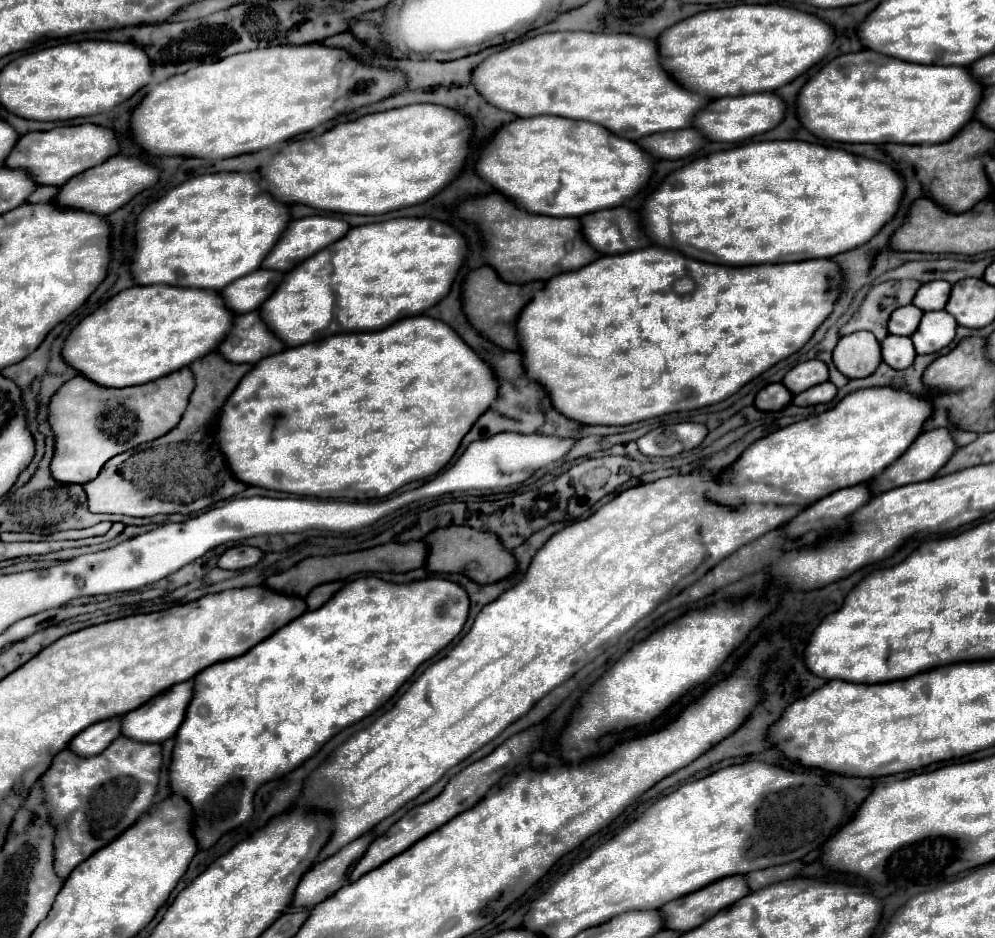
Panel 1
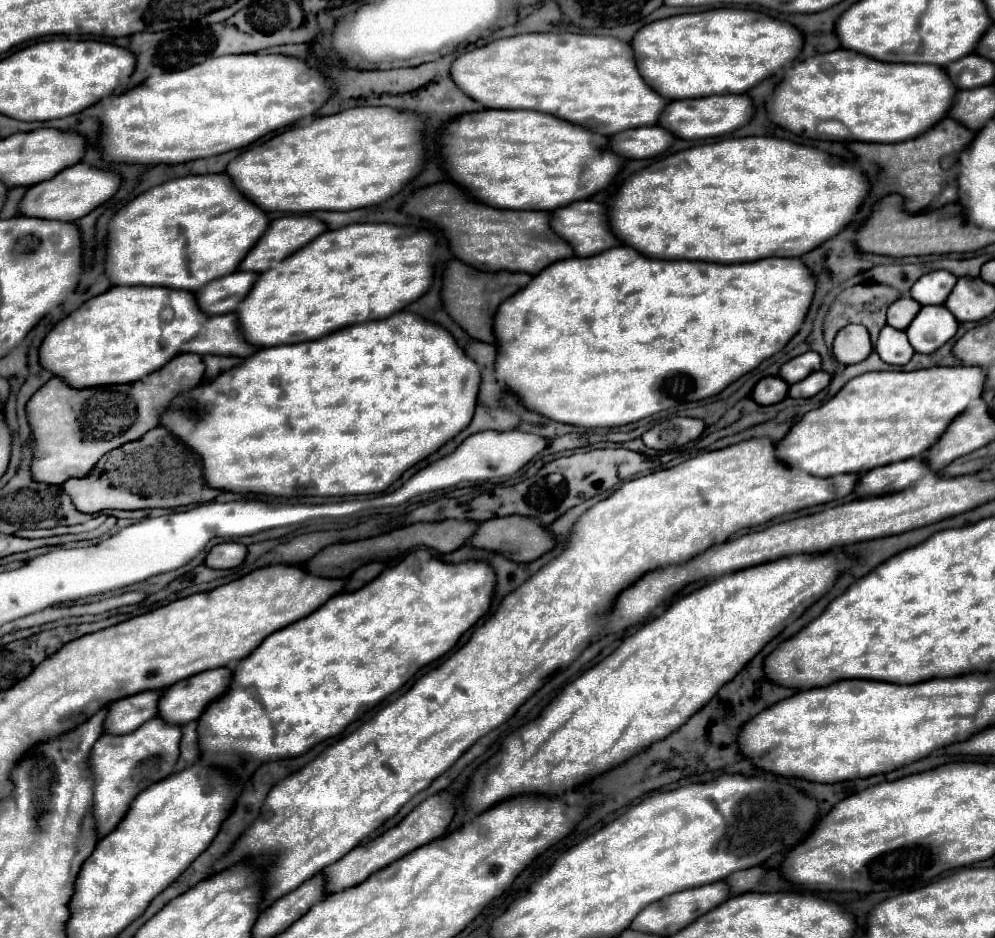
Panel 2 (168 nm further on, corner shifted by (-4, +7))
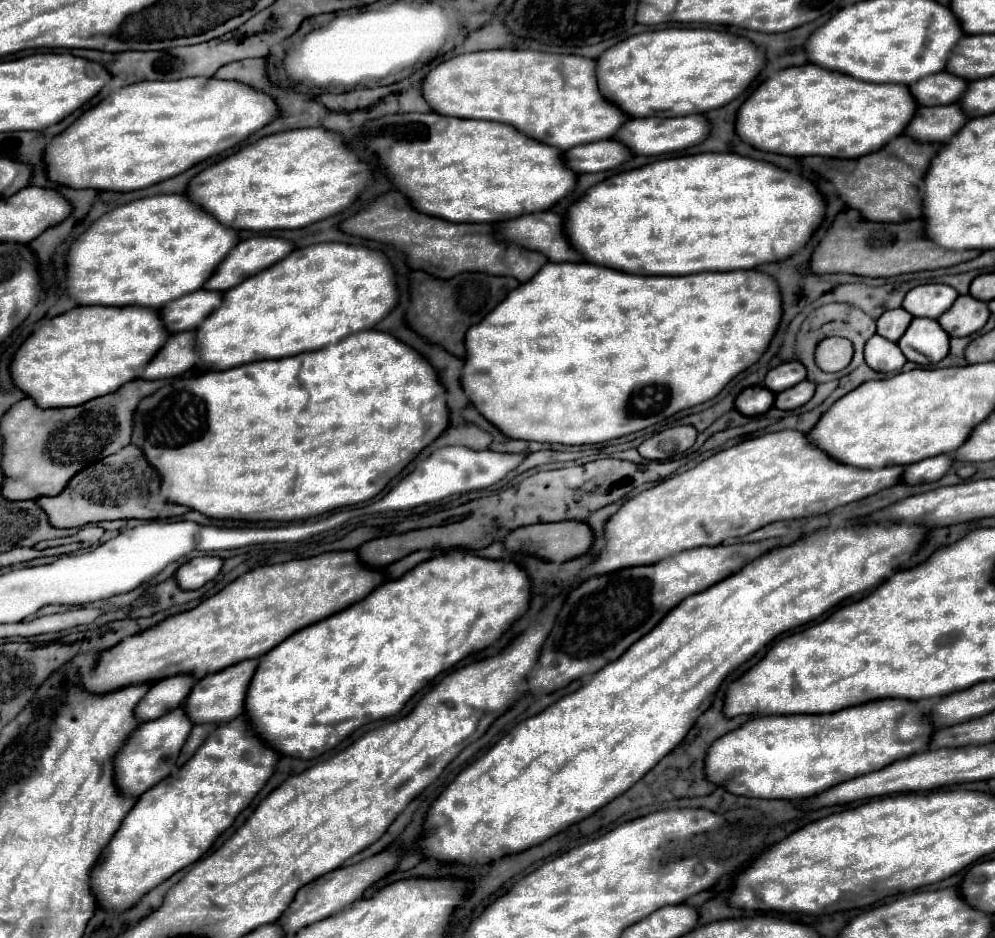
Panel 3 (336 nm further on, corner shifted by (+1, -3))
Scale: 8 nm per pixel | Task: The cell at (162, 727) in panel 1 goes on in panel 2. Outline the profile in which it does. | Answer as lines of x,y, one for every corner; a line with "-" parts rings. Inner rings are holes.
230,667
210,669
208,673
198,673
162,691
158,699
158,717
172,725
196,721
206,705
224,693
230,675
228,669

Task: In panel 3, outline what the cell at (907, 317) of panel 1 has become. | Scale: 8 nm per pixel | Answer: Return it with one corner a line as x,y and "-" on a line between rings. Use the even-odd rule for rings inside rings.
891,309
885,311
879,319
877,319
877,335
889,339
889,341
899,341
901,335
907,331
909,323
911,323
911,313
903,311
903,309

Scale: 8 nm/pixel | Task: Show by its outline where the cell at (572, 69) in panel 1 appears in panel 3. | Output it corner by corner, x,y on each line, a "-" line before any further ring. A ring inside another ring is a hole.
519,49
465,53
431,69
421,81
421,93
439,115
501,121
561,151
595,139
611,139
629,119
599,93
595,61
577,55

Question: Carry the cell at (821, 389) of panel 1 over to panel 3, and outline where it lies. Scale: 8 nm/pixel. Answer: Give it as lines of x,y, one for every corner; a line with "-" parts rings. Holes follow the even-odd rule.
803,381
797,383
795,387
791,387
791,391
781,391
779,395
775,395
775,407
777,409
797,409
801,405
805,405
815,393
815,383
811,381

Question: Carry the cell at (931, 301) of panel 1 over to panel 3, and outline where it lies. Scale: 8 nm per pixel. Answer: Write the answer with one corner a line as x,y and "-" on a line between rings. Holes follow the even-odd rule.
919,285
905,295
903,309
913,317
939,319
939,315
943,315
957,297
959,293
949,285

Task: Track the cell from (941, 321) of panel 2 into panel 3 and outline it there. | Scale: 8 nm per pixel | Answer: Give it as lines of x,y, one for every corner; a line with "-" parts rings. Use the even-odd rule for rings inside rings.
913,319
911,327
905,331
905,335
897,341
897,345
901,347
903,355
919,365
931,365
931,363
939,363
947,351
949,351
949,335
939,327
937,321
933,319

